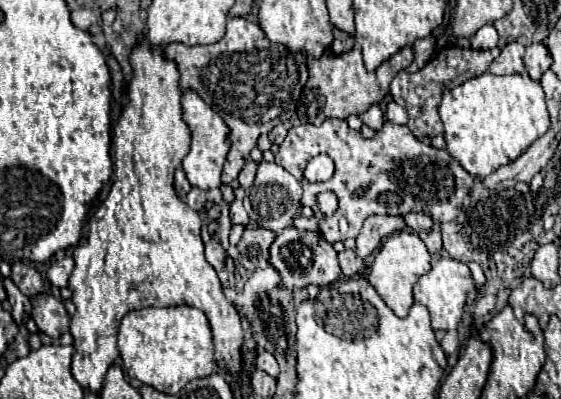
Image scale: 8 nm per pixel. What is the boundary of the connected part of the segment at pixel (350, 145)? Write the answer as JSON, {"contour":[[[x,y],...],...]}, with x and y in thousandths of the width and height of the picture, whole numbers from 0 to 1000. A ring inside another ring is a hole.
{"contour":[[[583,296],[576,316],[526,316],[515,326],[490,386],[490,406],[537,456],[537,511],[558,521],[561,546],[572,561],[572,591],[590,612],[601,602],[615,607],[619,596],[636,596],[647,556],[661,536],[718,541],[725,531],[754,531],[768,541],[772,556],[804,556],[815,546],[829,491],[843,466],[843,441],[836,441],[818,406],[797,386],[797,376],[754,361],[725,316],[708,316],[693,301],[658,351],[626,326],[615,301],[601,296]],[[565,386],[583,386],[597,406],[597,436],[583,456],[554,461],[540,441],[540,426]],[[579,476],[594,476],[604,496],[604,526],[590,546],[576,541],[565,516],[565,491]]]}

